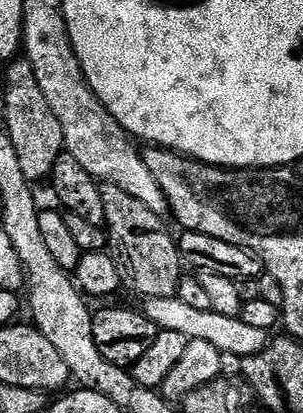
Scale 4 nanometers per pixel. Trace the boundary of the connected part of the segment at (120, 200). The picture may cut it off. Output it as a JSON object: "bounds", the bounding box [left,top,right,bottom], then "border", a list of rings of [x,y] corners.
{"bounds":[101,185,183,300],"border":[[[102,185],[101,199],[105,209],[104,225],[107,227],[109,235],[109,246],[123,271],[124,277],[128,281],[129,278],[133,281],[134,292],[142,294],[142,299],[145,300],[178,297],[178,290],[183,277],[183,271],[181,271],[183,259],[178,239],[175,234],[173,238],[168,224],[165,223],[166,219],[162,215],[151,212],[151,208],[147,208],[147,204],[142,204],[141,201],[135,200],[135,196],[129,195],[128,192],[123,192],[123,188]]]}

